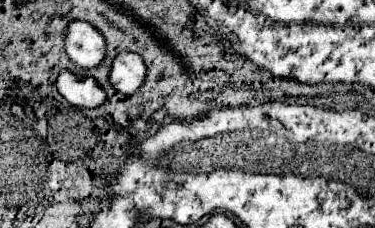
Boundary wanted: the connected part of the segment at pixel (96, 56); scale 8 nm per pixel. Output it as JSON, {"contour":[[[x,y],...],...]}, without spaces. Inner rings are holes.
{"contour":[[[71,21],[65,39],[65,51],[69,59],[83,69],[99,67],[107,53],[105,37],[85,21]]]}

